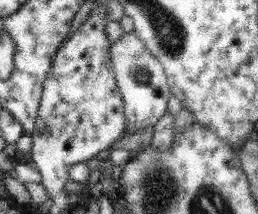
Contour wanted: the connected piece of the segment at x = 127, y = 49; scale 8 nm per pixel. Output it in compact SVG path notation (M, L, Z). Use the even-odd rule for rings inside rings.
M133 32L124 33L120 39L111 43L110 63L114 69L115 83L118 84L123 99L123 119L127 119L125 130L120 137L131 136L136 131L154 126L165 113L165 103L169 99L169 85L161 65Z

